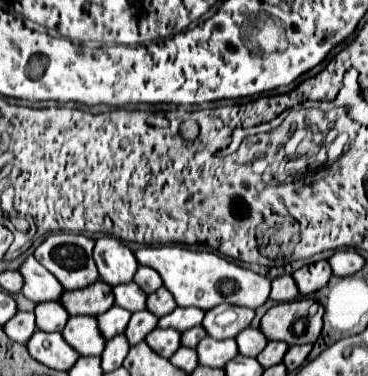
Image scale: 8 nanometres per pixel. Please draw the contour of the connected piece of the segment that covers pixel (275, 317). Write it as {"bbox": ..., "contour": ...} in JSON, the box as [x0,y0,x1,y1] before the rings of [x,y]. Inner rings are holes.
{"bbox":[259,298,323,346],"contour":[[[297,298],[291,302],[275,304],[261,318],[259,330],[265,334],[267,340],[281,340],[287,342],[289,346],[315,344],[315,340],[321,334],[323,312],[319,310],[309,324],[307,310],[313,302],[315,302],[313,298]]]}

